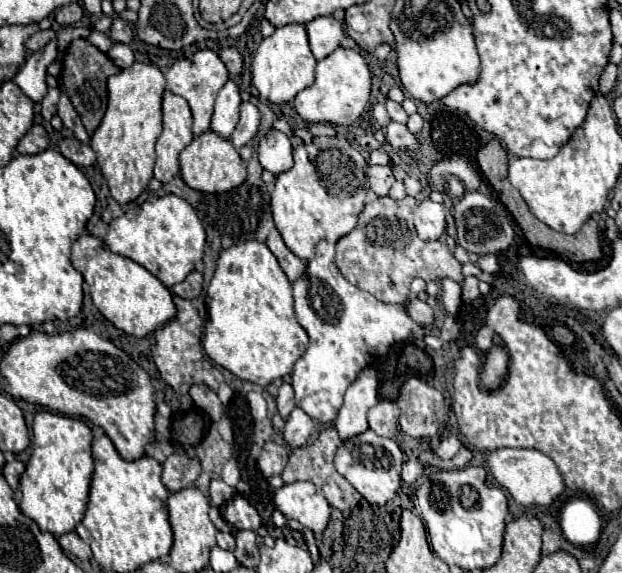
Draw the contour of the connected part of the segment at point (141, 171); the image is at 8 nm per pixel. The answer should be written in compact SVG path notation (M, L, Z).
M135 61L131 67L107 79L109 103L101 125L91 137L91 149L97 155L103 177L117 203L135 201L153 177L155 141L161 135L161 101L165 91L165 77L155 65Z

